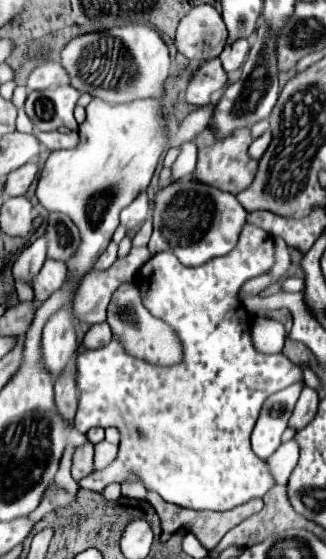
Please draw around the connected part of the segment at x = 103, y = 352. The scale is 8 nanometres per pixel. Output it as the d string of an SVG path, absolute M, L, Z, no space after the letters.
M245 224L237 246L215 260L209 260L197 268L183 266L175 254L161 252L155 254L135 276L135 284L141 290L143 306L151 310L157 318L163 318L171 328L179 334L185 356L183 362L171 368L151 366L143 360L137 360L125 354L123 346L117 340L97 348L85 350L77 356L77 388L79 388L79 408L75 416L75 428L86 434L91 426L115 426L121 432L121 444L117 458L103 470L93 472L77 482L71 476L71 454L73 446L63 452L59 472L55 480L47 486L43 498L47 498L53 490L63 490L67 494L75 494L79 488L87 488L93 492L103 492L111 482L123 484L131 474L139 478L139 482L157 492L163 500L193 508L193 510L231 510L249 498L263 498L263 494L275 484L267 464L259 460L249 444L251 430L259 418L259 410L263 402L277 390L287 388L293 382L301 382L301 368L287 360L283 354L259 354L253 350L251 332L249 332L249 316L247 310L239 304L237 292L243 282L265 274L273 266L273 238L261 230L259 226Z

